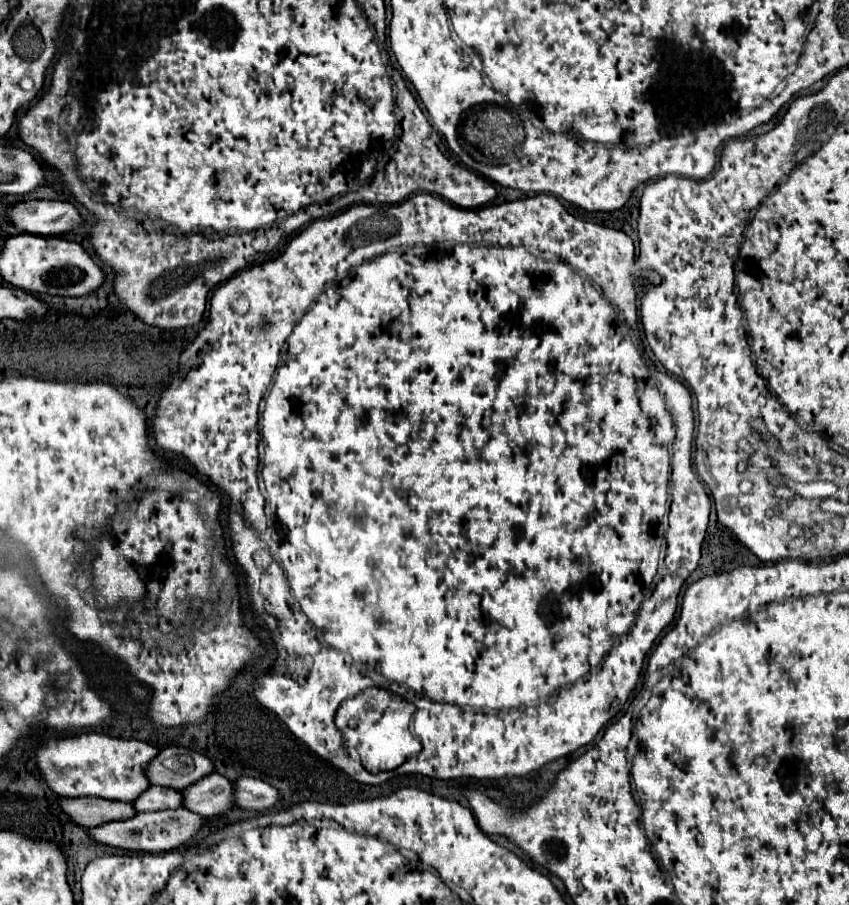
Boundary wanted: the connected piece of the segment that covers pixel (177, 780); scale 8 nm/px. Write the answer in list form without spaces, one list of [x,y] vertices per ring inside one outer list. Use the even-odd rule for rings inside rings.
[[[168,746],[146,766],[146,776],[152,786],[162,788],[186,788],[214,772],[212,762],[198,752],[180,746]]]

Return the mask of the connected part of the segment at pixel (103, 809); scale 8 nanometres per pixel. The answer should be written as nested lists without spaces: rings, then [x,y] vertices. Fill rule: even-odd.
[[[82,796],[82,798],[60,798],[62,812],[68,814],[68,818],[80,826],[92,828],[100,826],[104,822],[112,820],[126,820],[134,816],[134,808],[128,802],[116,802],[116,800],[104,800],[96,796]]]

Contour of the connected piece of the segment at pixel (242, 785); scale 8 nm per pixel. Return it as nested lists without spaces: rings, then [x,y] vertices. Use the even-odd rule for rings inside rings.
[[[240,776],[236,782],[232,782],[232,786],[234,786],[234,804],[238,808],[264,812],[274,808],[274,804],[278,802],[278,790],[264,780]]]

